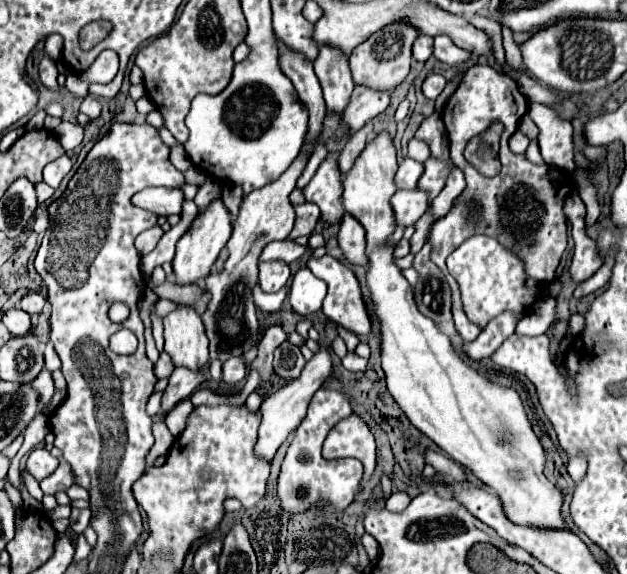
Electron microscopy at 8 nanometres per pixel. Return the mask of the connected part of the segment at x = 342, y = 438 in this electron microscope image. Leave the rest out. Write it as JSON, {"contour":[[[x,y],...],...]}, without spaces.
{"contour":[[[353,412],[351,416],[335,424],[329,436],[325,438],[323,456],[328,460],[348,456],[361,460],[365,466],[365,474],[357,490],[357,494],[361,494],[361,490],[375,472],[375,438],[367,422],[357,412]]]}

